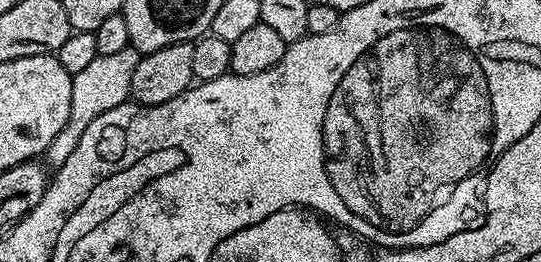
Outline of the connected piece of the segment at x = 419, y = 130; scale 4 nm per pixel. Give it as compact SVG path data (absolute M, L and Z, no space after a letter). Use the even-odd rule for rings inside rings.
M406 23L406 27L394 27L394 31L386 31L386 35L378 35L366 51L358 51L358 59L338 75L338 83L330 87L330 95L326 95L326 107L322 107L322 123L318 123L318 147L322 147L322 175L326 175L326 183L330 183L330 191L338 195L338 203L354 215L354 219L362 219L362 223L371 223L377 227L387 221L385 207L399 207L398 231L389 232L393 243L432 243L434 239L442 239L442 235L450 235L450 231L458 231L462 227L462 199L474 199L474 183L482 183L482 163L486 159L494 159L498 151L494 151L494 139L498 139L498 111L494 111L494 91L490 91L490 75L486 75L486 67L482 67L482 55L458 35L458 31L450 31L450 27L442 27L442 23Z

